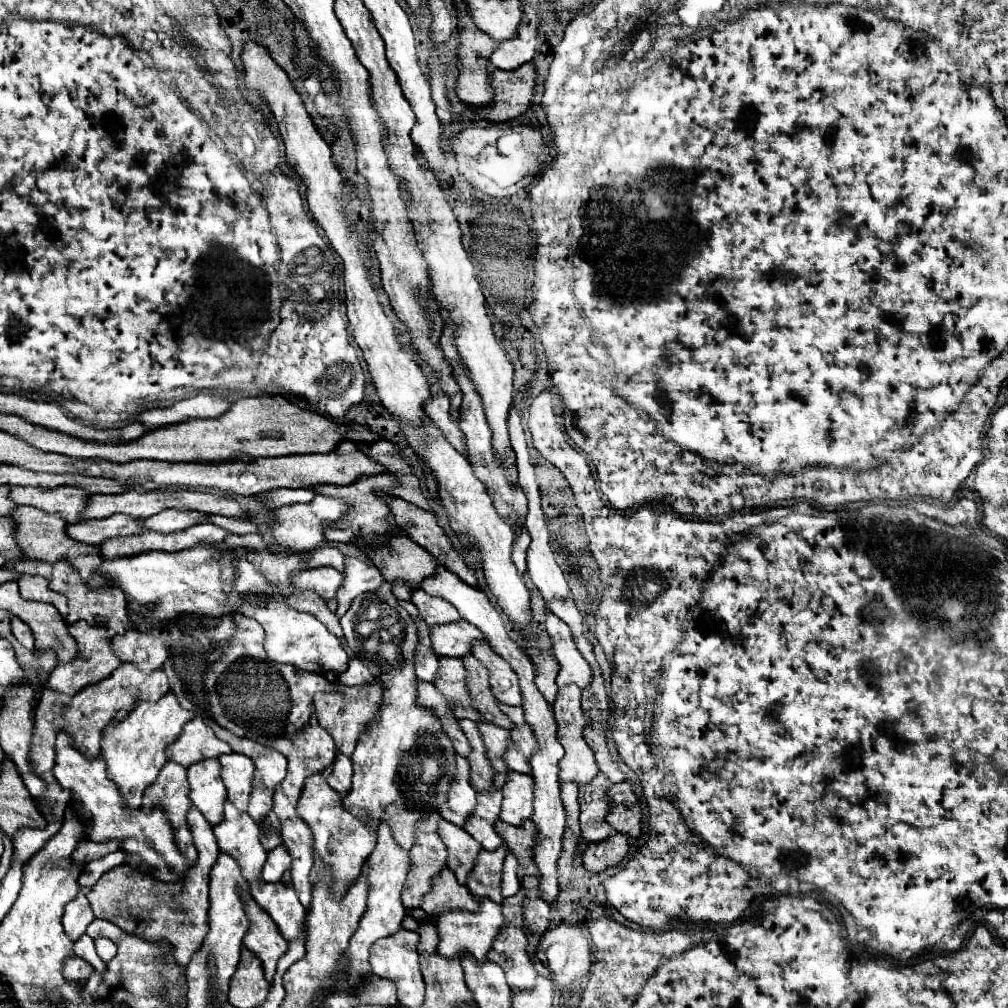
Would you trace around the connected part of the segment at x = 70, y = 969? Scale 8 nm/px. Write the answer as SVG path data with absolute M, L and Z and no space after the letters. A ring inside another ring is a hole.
M77 956L69 958L67 964L65 964L65 968L62 970L66 982L77 985L81 984L82 986L85 985L85 980L91 976L91 972L93 972L93 968L91 968L85 960L81 960L81 958L77 958Z

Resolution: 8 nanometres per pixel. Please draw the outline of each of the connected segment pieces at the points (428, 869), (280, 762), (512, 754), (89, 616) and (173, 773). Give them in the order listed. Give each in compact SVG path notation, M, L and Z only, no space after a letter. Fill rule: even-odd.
M433 812L425 822L419 824L417 842L409 850L413 858L413 868L407 876L403 890L405 908L421 908L423 896L431 890L433 878L447 866L447 846L443 844L437 828L441 814Z
M209 720L211 728L215 730L217 738L221 738L223 742L227 742L233 752L245 754L255 762L255 776L253 776L253 792L249 798L249 816L259 824L263 816L269 814L269 810L273 808L273 792L277 788L279 782L283 782L285 772L287 772L287 760L281 752L257 744L249 738L239 738L233 732L221 728L217 722Z
M501 704L501 710L511 718L515 728L511 730L513 742L505 750L505 762L511 770L519 774L531 774L531 758L539 750L539 742L533 734L533 728L525 722L525 714L521 708Z
M65 560L55 562L53 578L51 578L49 586L55 592L63 592L67 596L67 600L69 600L69 614L65 618L67 624L73 624L77 620L85 620L91 626L101 624L101 626L107 626L107 636L109 638L113 638L115 634L125 634L129 628L133 628L133 624L129 622L129 616L127 616L127 600L121 594L121 590L117 590L117 588L89 590L87 584L83 584L77 570L73 570L73 566L69 566L69 562L65 562Z
M167 762L159 772L157 780L143 792L143 808L151 810L153 806L167 812L169 822L173 826L177 848L187 856L189 866L197 860L197 850L191 840L191 830L187 826L189 812L189 784L187 784L187 768L177 762Z

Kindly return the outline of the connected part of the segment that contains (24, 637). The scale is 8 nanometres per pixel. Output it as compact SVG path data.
M11 618L11 632L13 632L13 636L27 648L27 650L33 650L33 646L35 646L35 638L33 638L33 634L31 634L31 630L29 630L29 626L25 624L25 622L21 622L19 618Z

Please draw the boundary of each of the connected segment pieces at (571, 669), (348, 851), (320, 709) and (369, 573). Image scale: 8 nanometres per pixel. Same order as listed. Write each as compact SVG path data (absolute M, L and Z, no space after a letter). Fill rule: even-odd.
M547 612L545 628L553 642L553 654L561 666L559 674L557 674L557 686L561 688L561 686L575 684L581 690L587 690L587 686L591 684L591 678L593 678L593 670L585 662L581 652L577 650L569 626L565 622L561 622L557 616L553 616L551 612Z
M319 772L313 774L309 780L305 780L301 798L299 798L299 806L297 806L297 814L309 824L309 828L313 830L315 836L315 866L311 870L311 884L315 884L317 876L321 876L325 870L325 866L331 866L331 874L333 874L333 894L343 896L345 890L349 888L349 884L353 884L353 880L357 878L363 862L367 860L367 856L373 852L375 848L375 830L371 830L361 818L349 814L349 810L345 810L341 796L327 784L327 774Z
M377 684L355 686L355 688L343 686L343 690L335 694L315 694L317 698L313 698L313 704L317 710L317 720L333 736L337 750L341 754L351 756L357 738L366 730L368 723L374 719L378 709L381 708L381 694L383 694L381 686Z
M367 556L345 558L345 566L347 566L345 568L345 582L343 582L341 590L337 592L339 608L335 614L339 618L347 612L347 608L355 596L365 594L365 592L375 592L385 582L381 570Z

